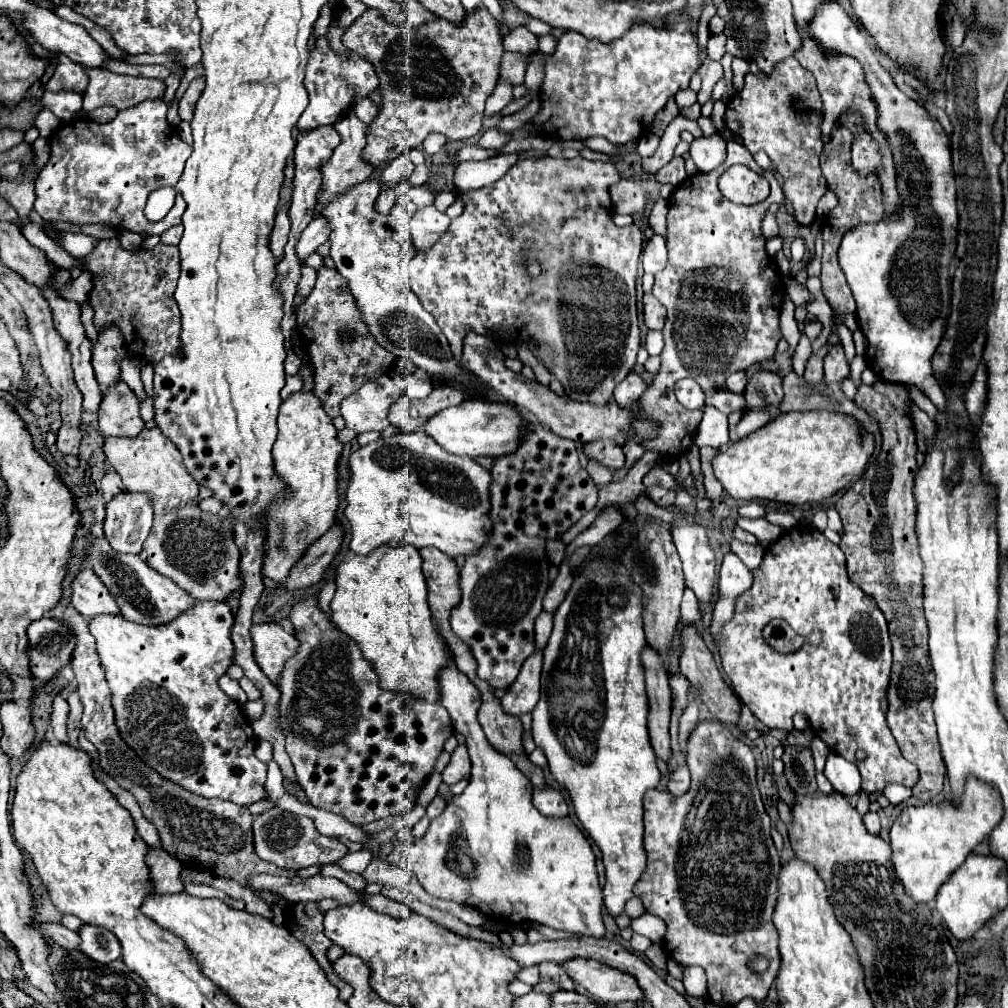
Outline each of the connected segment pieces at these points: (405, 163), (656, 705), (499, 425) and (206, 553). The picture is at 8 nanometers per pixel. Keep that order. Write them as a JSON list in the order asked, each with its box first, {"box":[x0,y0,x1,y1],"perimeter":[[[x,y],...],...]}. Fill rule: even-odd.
[{"box":[382,153,414,185],"perimeter":[[[402,153],[394,161],[390,161],[388,167],[382,171],[382,181],[388,185],[396,185],[396,183],[408,179],[412,169],[414,169],[414,165],[412,165],[408,153]]]},{"box":[642,647,672,761],"perimeter":[[[648,647],[646,653],[642,653],[642,661],[646,665],[646,693],[650,697],[650,715],[648,715],[648,729],[650,729],[650,743],[656,751],[656,755],[662,761],[672,759],[670,749],[670,735],[668,735],[668,723],[670,723],[670,687],[668,687],[668,673],[662,669],[662,663],[658,661],[658,655],[652,653]]]},{"box":[422,401,522,457],"perimeter":[[[462,401],[460,405],[452,405],[430,417],[422,429],[434,437],[434,441],[452,455],[466,457],[498,457],[500,453],[510,453],[514,445],[518,445],[518,433],[522,431],[522,415],[514,405],[508,403],[490,403],[490,401]]]},{"box":[104,429,242,601],"perimeter":[[[144,429],[136,437],[106,437],[104,455],[122,477],[126,489],[146,491],[152,497],[154,525],[144,543],[148,565],[176,581],[194,599],[220,601],[242,587],[232,523],[198,509],[198,485],[186,473],[176,445],[160,429]]]}]

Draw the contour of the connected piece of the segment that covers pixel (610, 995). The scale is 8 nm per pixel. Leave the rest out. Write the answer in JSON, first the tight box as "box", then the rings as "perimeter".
{"box":[562,957,644,1005],"perimeter":[[[574,957],[562,963],[562,969],[568,973],[568,977],[586,989],[594,999],[602,1005],[616,1005],[624,1001],[640,1001],[644,997],[642,989],[630,977],[628,973],[622,973],[618,969],[612,969],[608,965],[602,965],[594,959],[582,959]]]}

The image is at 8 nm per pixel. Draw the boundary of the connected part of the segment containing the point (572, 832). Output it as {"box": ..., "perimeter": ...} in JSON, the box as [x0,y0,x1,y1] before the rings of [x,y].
{"box":[410,653,604,939],"perimeter":[[[452,653],[446,667],[438,673],[438,689],[440,703],[450,713],[454,731],[466,737],[466,747],[472,761],[472,777],[464,793],[454,797],[444,809],[442,817],[436,817],[430,823],[426,835],[412,845],[410,853],[420,885],[434,897],[472,905],[494,921],[534,921],[576,937],[604,939],[604,893],[596,873],[596,855],[590,847],[588,837],[572,823],[570,817],[542,817],[532,805],[532,785],[528,777],[506,755],[494,751],[486,741],[486,735],[482,733],[482,727],[478,723],[478,709],[482,705],[478,687],[472,685],[470,679],[458,671]]]}

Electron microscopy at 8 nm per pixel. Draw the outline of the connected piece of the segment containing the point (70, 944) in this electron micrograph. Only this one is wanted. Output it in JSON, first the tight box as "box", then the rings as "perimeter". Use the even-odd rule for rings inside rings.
{"box":[36,923,80,949],"perimeter":[[[38,923],[36,927],[40,929],[40,933],[42,933],[42,931],[48,931],[48,937],[50,937],[56,945],[60,945],[60,947],[64,947],[64,949],[76,949],[78,943],[80,943],[78,935],[76,935],[74,931],[70,931],[70,929],[66,929],[64,925],[60,925],[60,923]]]}

